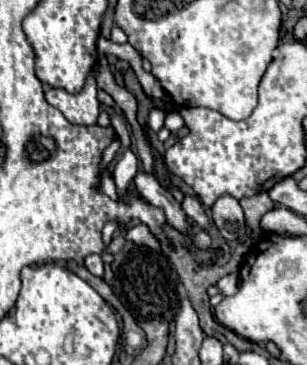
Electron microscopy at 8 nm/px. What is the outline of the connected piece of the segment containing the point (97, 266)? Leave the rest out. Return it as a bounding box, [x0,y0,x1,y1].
[85,255,104,278]

